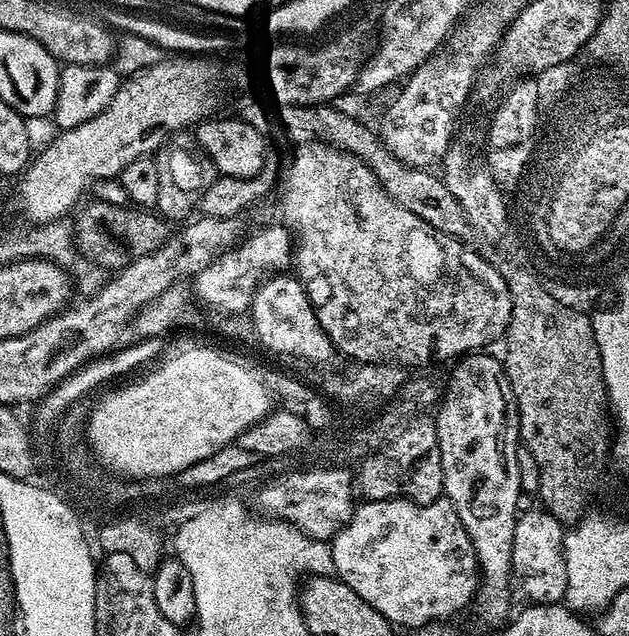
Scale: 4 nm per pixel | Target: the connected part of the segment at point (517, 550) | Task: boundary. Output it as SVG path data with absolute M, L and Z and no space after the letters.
M543 508L522 511L512 537L512 568L528 601L536 605L556 605L566 592L566 572L563 558L564 527Z

